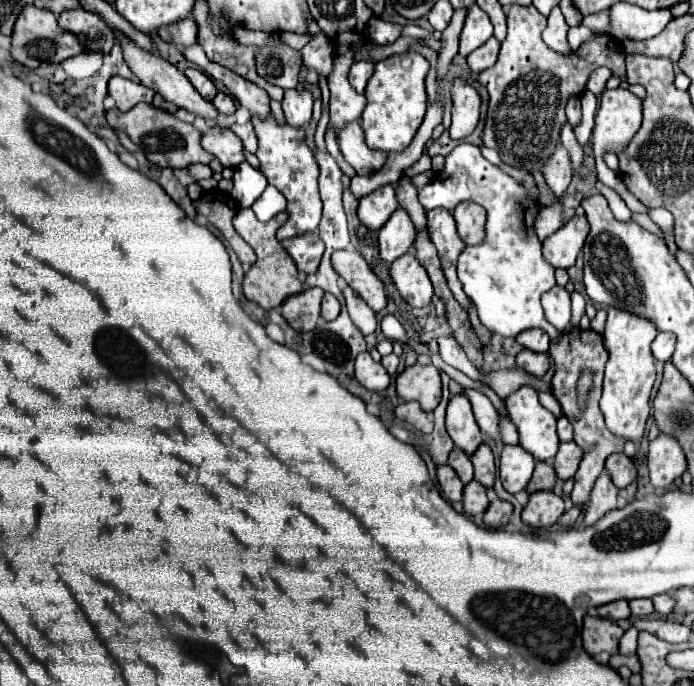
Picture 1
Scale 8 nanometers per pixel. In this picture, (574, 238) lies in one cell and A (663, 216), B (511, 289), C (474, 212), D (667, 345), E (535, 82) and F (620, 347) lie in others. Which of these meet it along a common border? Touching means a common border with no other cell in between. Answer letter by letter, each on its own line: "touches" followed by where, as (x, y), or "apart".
A: apart
B: touches (544, 258)
C: apart
D: apart
E: apart
F: apart

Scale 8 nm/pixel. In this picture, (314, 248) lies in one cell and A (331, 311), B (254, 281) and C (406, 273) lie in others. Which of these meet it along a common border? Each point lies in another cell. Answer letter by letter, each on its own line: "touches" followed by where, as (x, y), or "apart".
A: apart
B: touches (290, 255)
C: apart

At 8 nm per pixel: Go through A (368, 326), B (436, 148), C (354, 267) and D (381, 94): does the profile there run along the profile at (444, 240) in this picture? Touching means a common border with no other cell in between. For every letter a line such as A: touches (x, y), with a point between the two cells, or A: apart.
A: apart
B: apart
C: apart
D: apart

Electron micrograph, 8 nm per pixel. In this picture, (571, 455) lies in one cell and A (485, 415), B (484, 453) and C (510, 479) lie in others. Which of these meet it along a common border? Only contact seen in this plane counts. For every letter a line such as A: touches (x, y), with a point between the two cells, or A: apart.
A: apart
B: apart
C: apart

